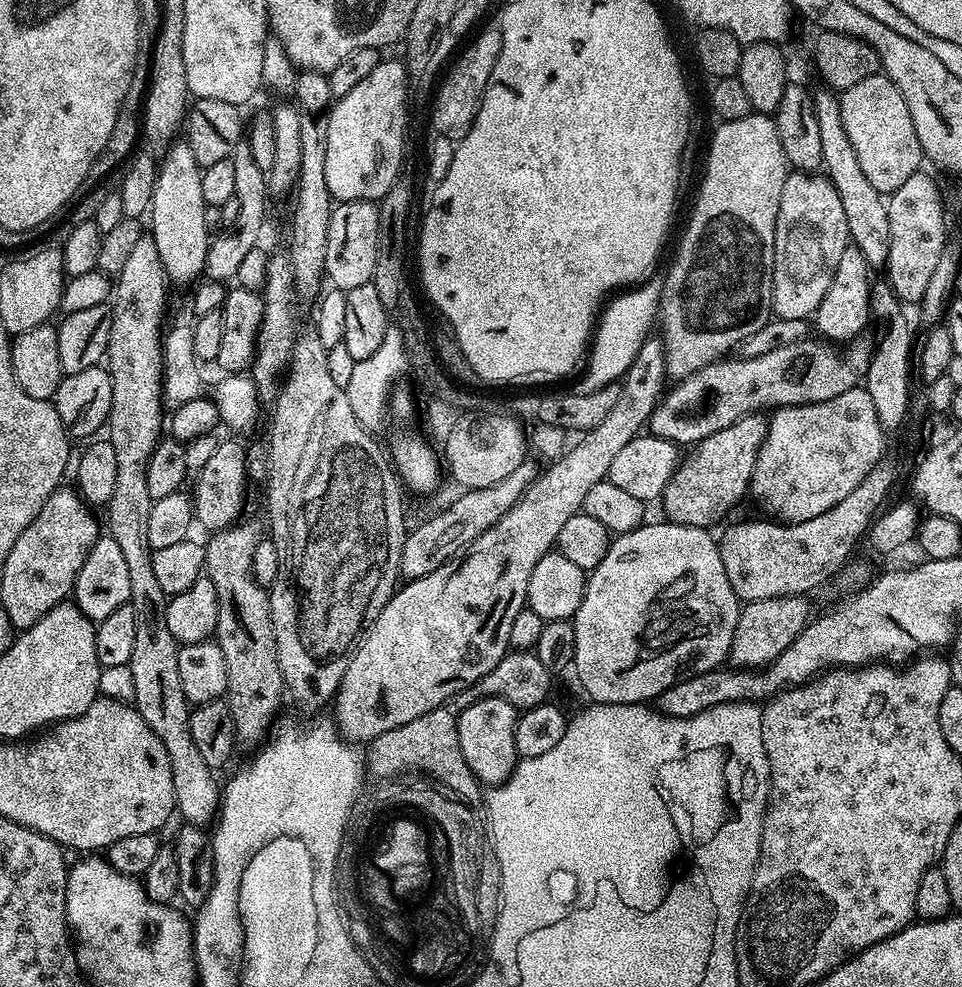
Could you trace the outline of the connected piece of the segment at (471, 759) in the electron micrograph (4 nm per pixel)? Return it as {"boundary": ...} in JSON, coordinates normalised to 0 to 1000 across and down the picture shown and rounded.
{"boundary":[[[517,705],[494,709],[476,727],[476,756],[480,756],[480,768],[489,776],[496,791],[508,790],[515,796],[534,781],[538,773],[534,756],[534,736],[538,719],[530,711]]]}

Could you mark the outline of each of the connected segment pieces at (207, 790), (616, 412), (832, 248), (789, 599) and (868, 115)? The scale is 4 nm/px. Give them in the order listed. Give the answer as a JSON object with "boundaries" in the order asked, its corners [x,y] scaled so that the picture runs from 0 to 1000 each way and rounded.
{"boundaries":[[[[151,237],[146,242],[143,249],[139,249],[139,253],[135,256],[135,261],[131,265],[131,270],[127,270],[127,274],[120,281],[119,284],[119,311],[116,312],[116,329],[114,330],[114,347],[112,348],[112,355],[110,358],[110,374],[113,380],[116,382],[116,413],[113,415],[113,419],[110,427],[110,434],[113,438],[110,438],[111,445],[115,446],[119,452],[119,460],[123,463],[123,488],[119,488],[119,501],[114,505],[114,509],[110,512],[110,519],[112,519],[112,531],[110,527],[110,539],[119,545],[119,549],[123,549],[123,553],[127,557],[127,561],[131,561],[131,579],[135,581],[135,606],[133,611],[139,614],[139,618],[143,622],[143,639],[139,642],[139,663],[135,663],[135,671],[133,672],[133,678],[135,683],[139,683],[139,715],[143,719],[143,723],[148,723],[148,727],[152,732],[152,736],[156,736],[156,740],[160,740],[160,744],[164,744],[164,752],[168,752],[168,756],[173,756],[173,764],[177,768],[177,785],[181,788],[181,809],[183,810],[183,823],[186,826],[191,826],[190,830],[196,835],[207,835],[209,837],[216,837],[221,834],[222,828],[226,826],[229,818],[229,809],[231,805],[230,797],[225,794],[226,783],[218,776],[214,776],[214,771],[210,769],[210,764],[206,761],[206,756],[202,753],[202,747],[198,745],[198,714],[193,703],[189,699],[189,687],[185,684],[185,653],[181,642],[177,642],[177,634],[173,634],[173,626],[170,625],[170,614],[173,611],[173,605],[168,594],[164,594],[164,590],[160,583],[160,569],[158,568],[158,561],[160,556],[156,553],[156,541],[152,537],[152,525],[156,525],[156,513],[158,512],[158,506],[156,505],[156,495],[152,492],[152,472],[156,472],[156,460],[160,460],[160,452],[168,445],[168,438],[166,433],[172,433],[173,430],[173,410],[170,407],[169,399],[169,353],[170,345],[168,343],[168,333],[166,331],[170,328],[170,307],[175,304],[175,291],[177,291],[177,285],[170,278],[170,271],[168,270],[168,261],[164,257],[164,249],[160,249],[157,238]]],[[[689,343],[670,344],[647,382],[641,409],[635,413],[634,419],[630,419],[630,424],[626,424],[626,428],[622,428],[622,432],[606,439],[596,454],[594,451],[586,461],[573,467],[567,473],[570,475],[567,478],[564,475],[557,487],[545,497],[541,508],[530,513],[528,520],[489,554],[455,573],[455,578],[447,578],[447,582],[413,595],[405,610],[397,614],[397,622],[389,626],[381,642],[374,648],[347,706],[347,728],[363,751],[386,752],[401,740],[430,732],[430,727],[437,727],[439,723],[459,715],[459,711],[484,699],[497,691],[497,687],[509,683],[509,679],[518,675],[521,667],[530,660],[528,651],[534,625],[538,623],[538,618],[547,615],[549,591],[555,573],[559,573],[569,559],[575,558],[580,537],[584,537],[585,531],[606,516],[609,496],[630,485],[634,468],[638,468],[647,452],[670,437],[678,417],[692,396],[690,385],[694,384]]],[[[820,173],[817,184],[813,188],[813,201],[809,209],[807,218],[807,240],[805,241],[805,274],[802,275],[802,315],[810,323],[820,324],[830,322],[835,324],[843,321],[848,312],[859,302],[859,294],[863,294],[863,286],[867,286],[867,274],[871,270],[871,264],[875,262],[875,253],[884,249],[881,241],[881,229],[879,227],[879,213],[875,213],[875,201],[871,201],[871,193],[866,188],[865,183],[857,176],[841,176],[838,174]]],[[[814,604],[813,606],[788,606],[779,608],[770,615],[769,629],[763,638],[763,650],[759,669],[766,678],[789,679],[798,676],[830,646],[830,642],[842,631],[840,612],[836,604]]],[[[912,75],[896,79],[889,87],[872,94],[875,126],[884,139],[884,148],[892,156],[892,164],[909,193],[925,197],[946,180],[946,176],[957,173],[963,159],[950,132],[950,120],[946,120],[946,107],[938,99],[938,91],[929,87],[923,77]]]]}

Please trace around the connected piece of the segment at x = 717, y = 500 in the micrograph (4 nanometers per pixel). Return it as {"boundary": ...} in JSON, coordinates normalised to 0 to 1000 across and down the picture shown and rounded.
{"boundary":[[[783,419],[763,428],[755,436],[746,436],[746,440],[738,440],[738,444],[728,447],[718,455],[719,458],[710,463],[703,471],[703,478],[692,488],[688,499],[690,506],[690,519],[695,528],[709,533],[721,533],[722,535],[739,536],[769,506],[779,502],[782,493],[782,481],[788,464],[788,456],[798,439],[798,421],[794,419]]]}

